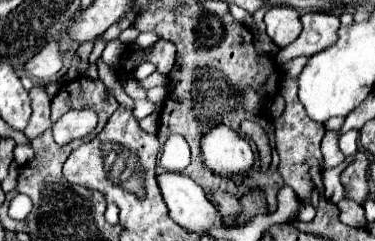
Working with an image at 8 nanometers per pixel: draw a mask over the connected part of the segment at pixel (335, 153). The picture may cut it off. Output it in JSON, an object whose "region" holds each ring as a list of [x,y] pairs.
{"region":[[[326,130],[324,138],[322,138],[322,154],[324,154],[324,168],[332,168],[338,166],[346,156],[342,154],[340,146],[338,146],[338,138],[340,132],[336,130]]]}

